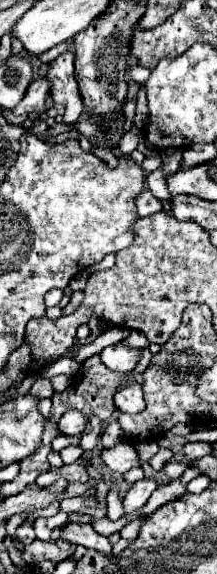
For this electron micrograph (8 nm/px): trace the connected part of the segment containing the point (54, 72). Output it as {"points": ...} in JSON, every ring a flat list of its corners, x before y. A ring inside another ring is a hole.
{"points":[[69,49,67,53,59,55,47,69,47,79,51,83,51,99,55,101,55,105,65,105,63,123,67,125,75,123,85,109,85,105,81,105,81,93,77,89,73,59,75,55]]}

